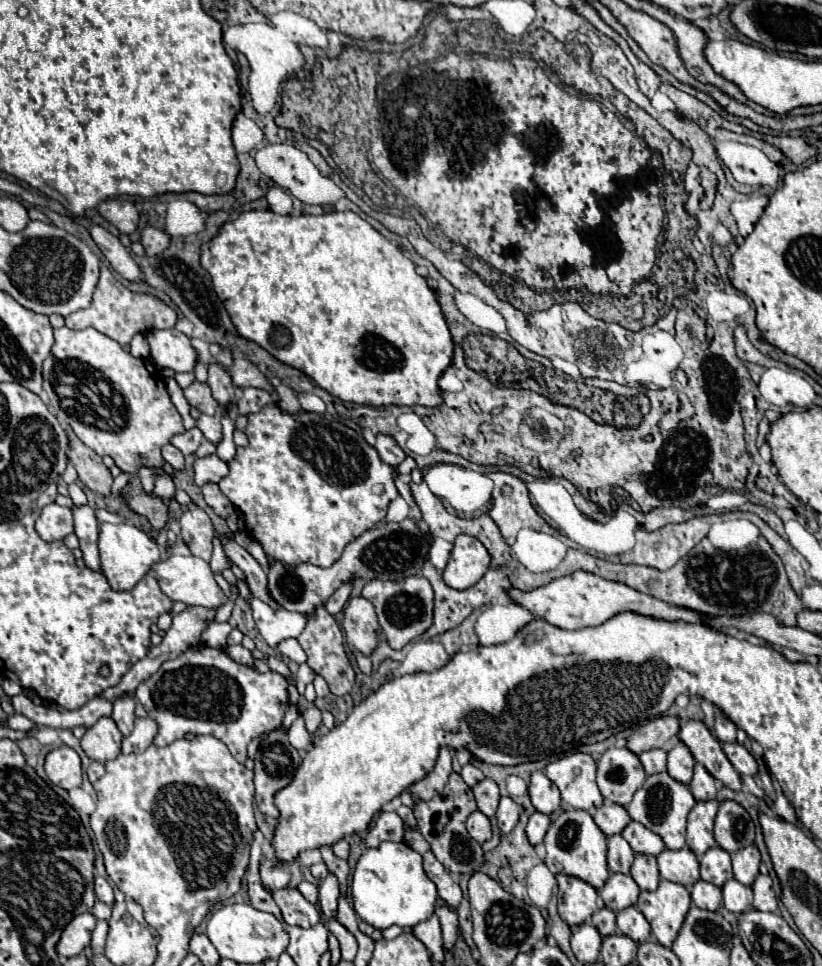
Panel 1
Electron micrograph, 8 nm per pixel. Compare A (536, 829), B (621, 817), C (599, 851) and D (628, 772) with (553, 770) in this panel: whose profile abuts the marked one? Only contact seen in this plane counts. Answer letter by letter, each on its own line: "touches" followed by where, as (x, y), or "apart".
A: apart
B: touches (597, 807)
C: touches (580, 809)
D: touches (597, 783)

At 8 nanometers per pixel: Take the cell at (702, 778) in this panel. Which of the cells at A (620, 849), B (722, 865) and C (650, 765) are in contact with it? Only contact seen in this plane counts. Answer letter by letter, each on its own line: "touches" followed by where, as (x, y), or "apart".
A: apart
B: apart
C: apart

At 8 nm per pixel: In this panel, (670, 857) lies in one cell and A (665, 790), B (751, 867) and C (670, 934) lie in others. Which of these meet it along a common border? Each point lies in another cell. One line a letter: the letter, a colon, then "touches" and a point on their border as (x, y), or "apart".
A: touches (675, 849)
B: apart
C: touches (675, 882)

